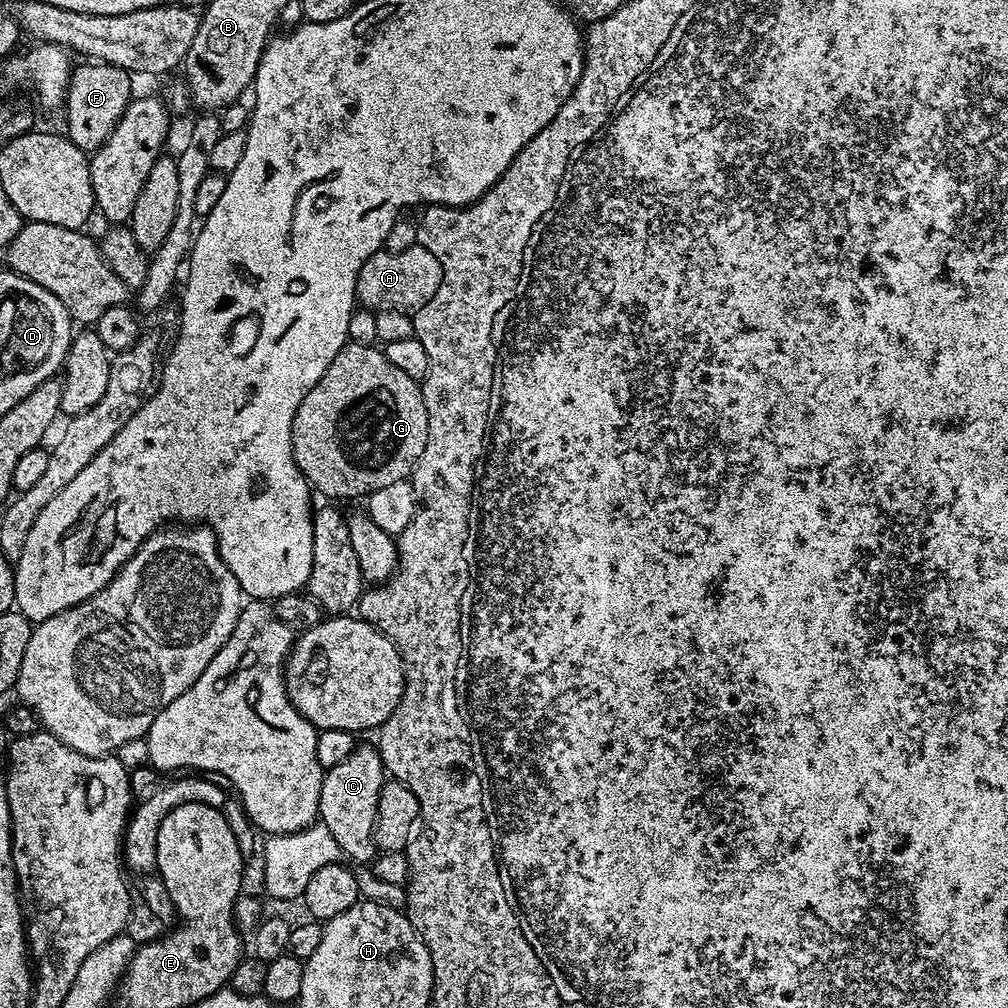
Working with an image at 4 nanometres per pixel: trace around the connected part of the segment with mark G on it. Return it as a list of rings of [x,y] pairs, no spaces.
[[[349,342],[334,354],[334,362],[326,366],[326,374],[302,398],[302,406],[298,406],[292,423],[292,453],[309,485],[319,495],[321,492],[329,496],[332,499],[329,501],[340,502],[336,500],[366,498],[374,490],[382,490],[382,486],[408,480],[418,458],[422,458],[422,450],[426,450],[427,437],[428,411],[421,381],[398,370],[379,347]]]

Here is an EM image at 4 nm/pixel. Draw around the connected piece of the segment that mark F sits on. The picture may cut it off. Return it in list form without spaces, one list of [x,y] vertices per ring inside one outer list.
[[[80,63],[73,67],[72,76],[68,80],[68,95],[62,105],[62,113],[68,119],[68,140],[91,154],[108,141],[110,134],[116,129],[116,123],[127,110],[128,103],[134,99],[133,77],[113,64]]]

